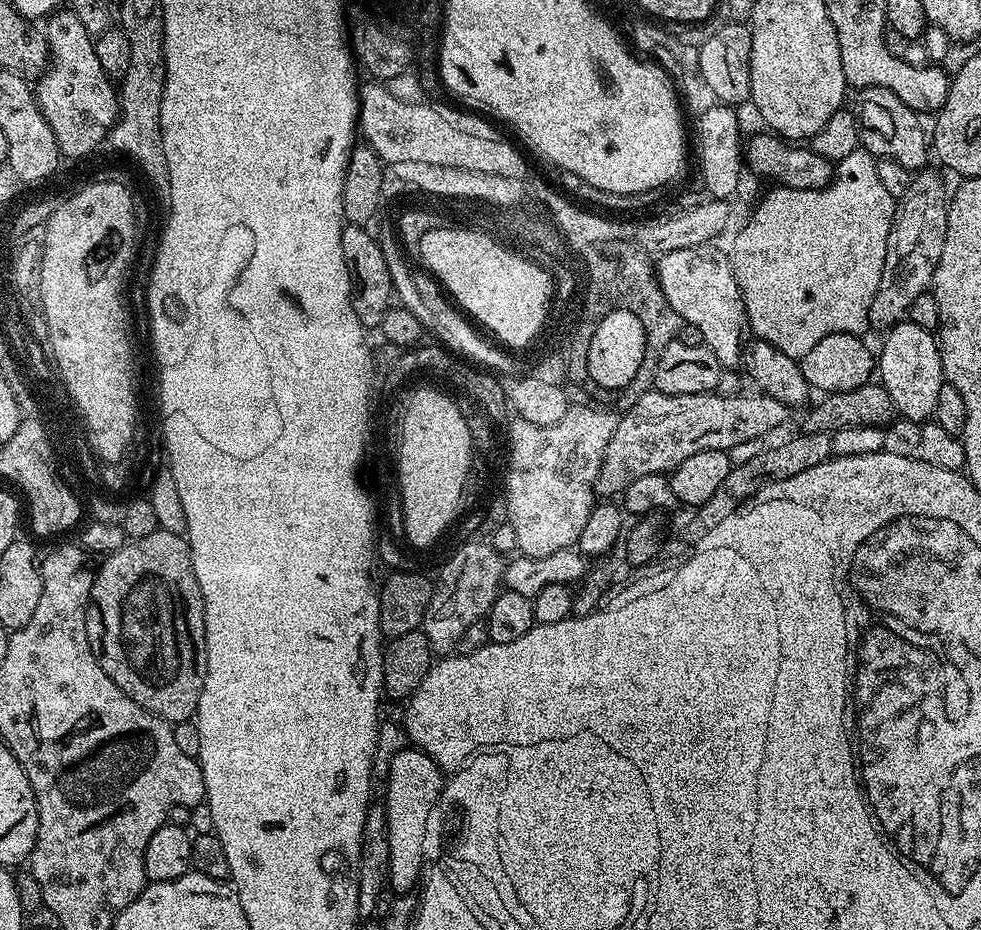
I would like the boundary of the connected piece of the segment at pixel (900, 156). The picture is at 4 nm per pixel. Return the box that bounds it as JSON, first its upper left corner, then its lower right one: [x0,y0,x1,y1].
[854,88,930,170]

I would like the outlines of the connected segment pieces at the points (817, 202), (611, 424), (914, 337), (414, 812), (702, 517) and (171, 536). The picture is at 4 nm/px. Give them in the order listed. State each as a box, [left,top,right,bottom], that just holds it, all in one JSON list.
[[731,162,898,358],[508,402,618,558],[878,322,946,421],[382,746,446,894],[693,432,832,534],[86,530,208,722]]

